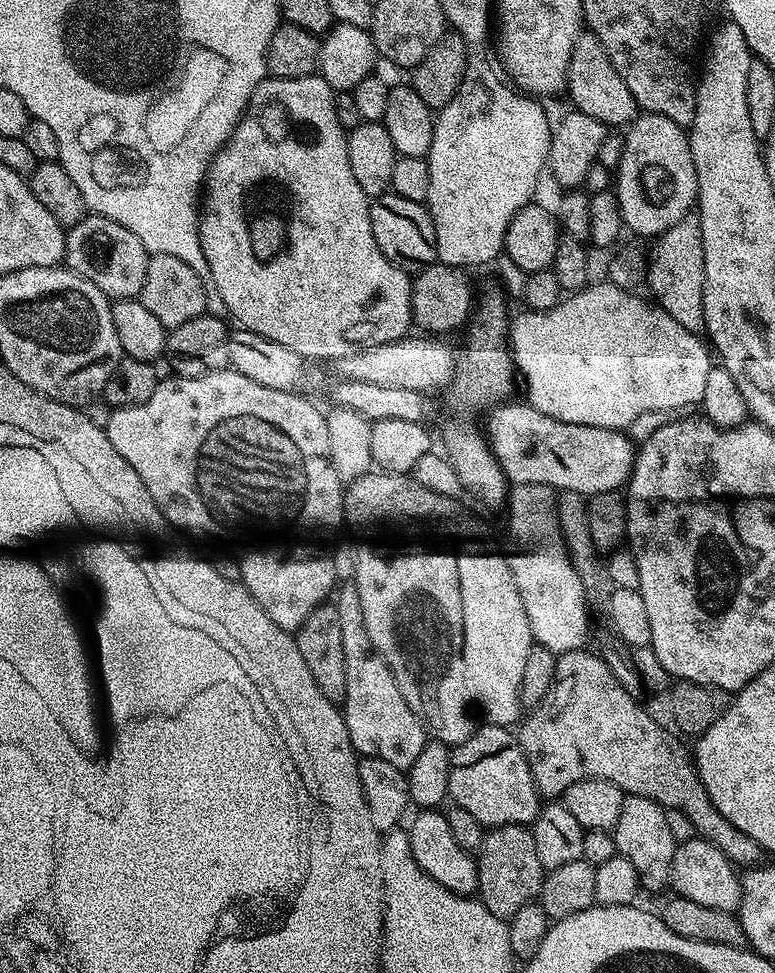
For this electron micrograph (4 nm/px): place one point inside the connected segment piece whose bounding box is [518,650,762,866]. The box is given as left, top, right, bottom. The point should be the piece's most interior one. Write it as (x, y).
(588, 727)

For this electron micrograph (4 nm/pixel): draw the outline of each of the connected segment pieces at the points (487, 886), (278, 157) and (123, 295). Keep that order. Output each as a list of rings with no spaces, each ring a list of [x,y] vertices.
[[[507,824],[489,829],[482,838],[476,853],[477,897],[491,914],[510,918],[524,904],[535,899],[544,880],[545,869],[541,866],[529,827]]]
[[[317,74],[315,76],[307,76],[306,78],[298,78],[297,80],[281,80],[279,78],[265,78],[259,86],[254,90],[254,94],[248,100],[248,106],[244,110],[244,115],[236,124],[235,130],[232,132],[232,139],[216,153],[212,159],[212,165],[208,167],[208,175],[206,177],[206,187],[202,192],[202,211],[198,216],[200,225],[200,241],[202,242],[202,250],[206,262],[210,266],[210,272],[213,275],[213,282],[216,285],[218,293],[222,294],[222,302],[228,307],[227,315],[237,320],[241,329],[248,329],[254,334],[261,335],[262,338],[269,339],[270,342],[282,342],[282,346],[290,346],[290,350],[294,350],[298,354],[307,356],[308,359],[317,362],[325,362],[324,360],[333,360],[339,362],[345,360],[347,356],[360,353],[367,348],[377,348],[383,344],[389,344],[395,340],[400,340],[402,337],[409,335],[412,323],[412,282],[413,277],[404,269],[399,268],[394,262],[390,262],[386,258],[386,254],[382,254],[382,250],[378,250],[378,242],[374,242],[374,230],[370,230],[370,210],[368,205],[370,197],[364,193],[362,186],[358,186],[358,181],[354,178],[354,170],[350,170],[350,158],[348,157],[348,138],[346,128],[340,125],[340,116],[336,113],[337,93],[330,85],[324,81],[323,76]]]
[[[88,214],[85,219],[88,224],[84,224],[80,220],[80,228],[77,228],[76,225],[73,226],[76,232],[73,232],[69,227],[65,233],[66,249],[64,262],[68,270],[78,273],[90,282],[94,282],[110,300],[135,299],[139,297],[142,288],[140,282],[145,281],[140,280],[140,247],[142,242],[136,240],[131,242],[132,235],[125,227],[114,223],[110,219],[106,219],[104,216]]]

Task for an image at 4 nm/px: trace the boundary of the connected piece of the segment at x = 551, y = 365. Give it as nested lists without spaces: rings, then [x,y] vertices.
[[[611,282],[603,283],[589,283],[587,288],[571,293],[567,298],[561,299],[560,303],[545,312],[524,310],[521,316],[513,315],[511,317],[510,351],[512,363],[516,365],[522,384],[524,380],[524,388],[528,391],[527,403],[531,404],[534,410],[538,410],[550,418],[558,418],[562,422],[581,424],[582,426],[602,426],[603,428],[615,428],[617,430],[628,430],[636,418],[652,410],[688,410],[691,409],[688,408],[691,404],[699,405],[702,394],[706,394],[706,378],[714,367],[714,356],[709,345],[697,333],[691,332],[681,323],[676,322],[658,303],[647,304],[642,297],[635,296],[632,290],[627,287]]]

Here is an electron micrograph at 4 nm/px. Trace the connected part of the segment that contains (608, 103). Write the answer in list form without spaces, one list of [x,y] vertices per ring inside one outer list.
[[[587,30],[581,31],[578,42],[574,42],[566,92],[572,95],[571,107],[575,111],[590,114],[590,118],[598,118],[598,122],[609,126],[631,125],[638,115],[636,99],[634,94],[630,94],[630,86],[626,86],[626,82],[622,82],[622,74],[614,70],[602,42],[598,42],[593,32]]]

